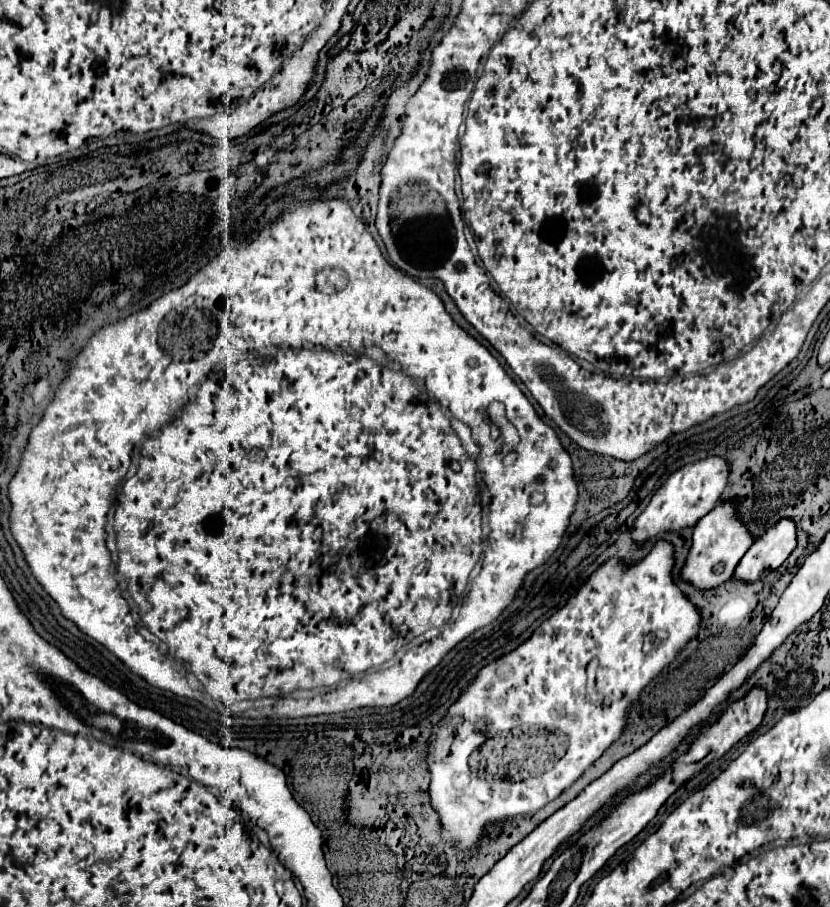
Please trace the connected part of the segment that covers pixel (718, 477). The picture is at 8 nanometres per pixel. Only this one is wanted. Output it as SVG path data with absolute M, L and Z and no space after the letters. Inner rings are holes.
M707 456L693 464L685 464L675 470L653 494L649 506L635 520L633 540L643 542L647 538L655 538L661 532L677 532L683 528L693 528L695 522L705 516L721 498L727 480L729 480L729 460L723 456Z

